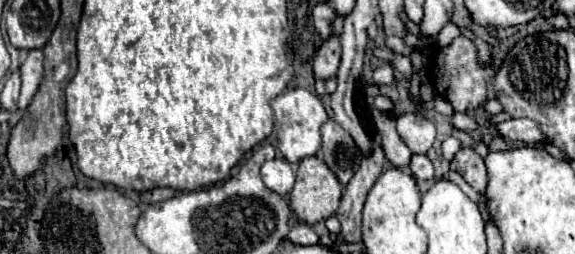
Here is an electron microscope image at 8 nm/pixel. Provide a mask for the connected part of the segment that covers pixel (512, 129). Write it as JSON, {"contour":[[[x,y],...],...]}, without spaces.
{"contour":[[[522,118],[522,120],[504,120],[500,124],[494,124],[494,128],[498,130],[498,134],[502,138],[508,138],[512,142],[524,142],[528,146],[534,146],[536,142],[540,140],[546,140],[546,136],[540,132],[538,124],[528,120],[528,118]]]}

